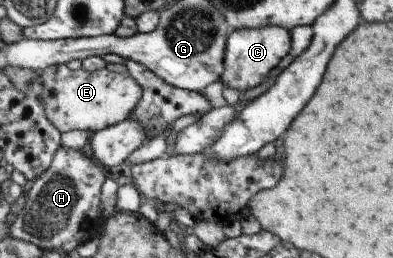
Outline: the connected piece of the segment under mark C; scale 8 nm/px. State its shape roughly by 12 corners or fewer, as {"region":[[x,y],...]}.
{"region":[[279,25],[237,29],[228,38],[225,87],[239,93],[267,80],[290,55]]}

